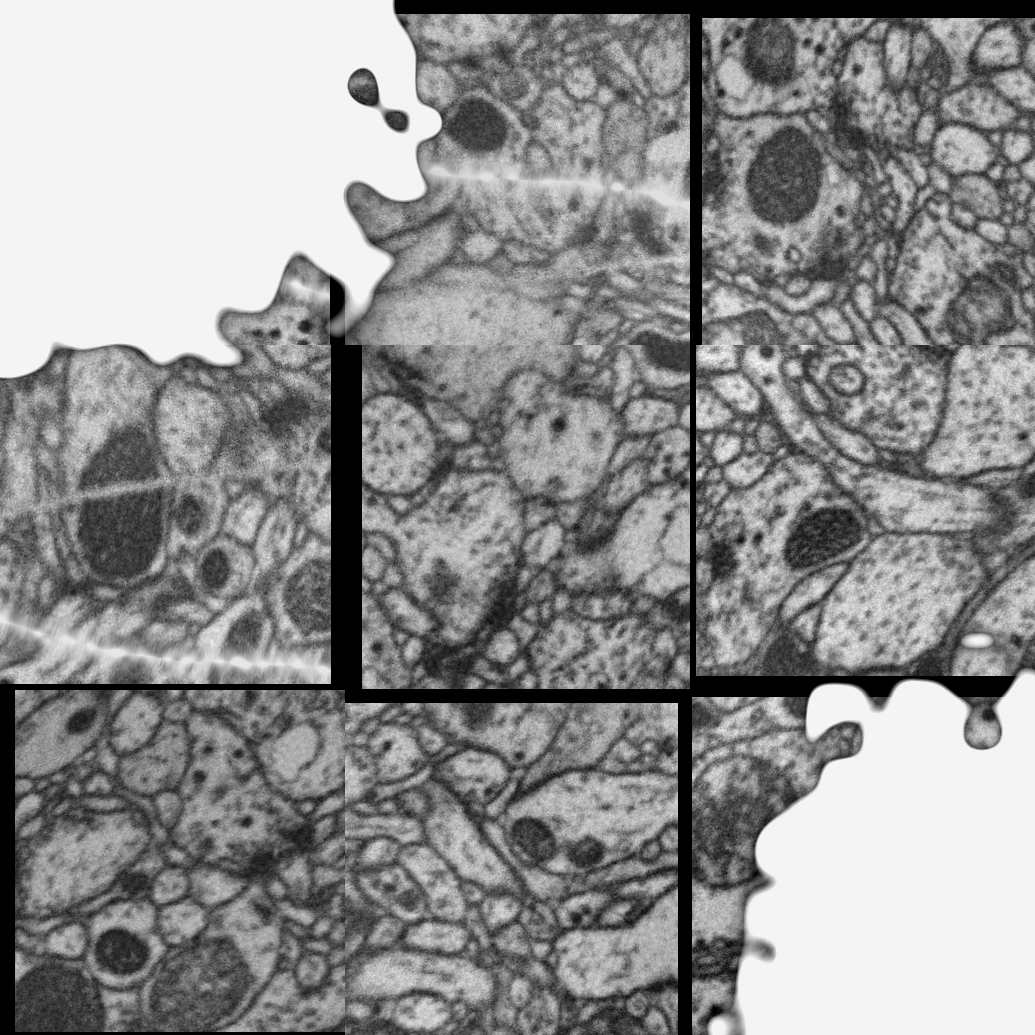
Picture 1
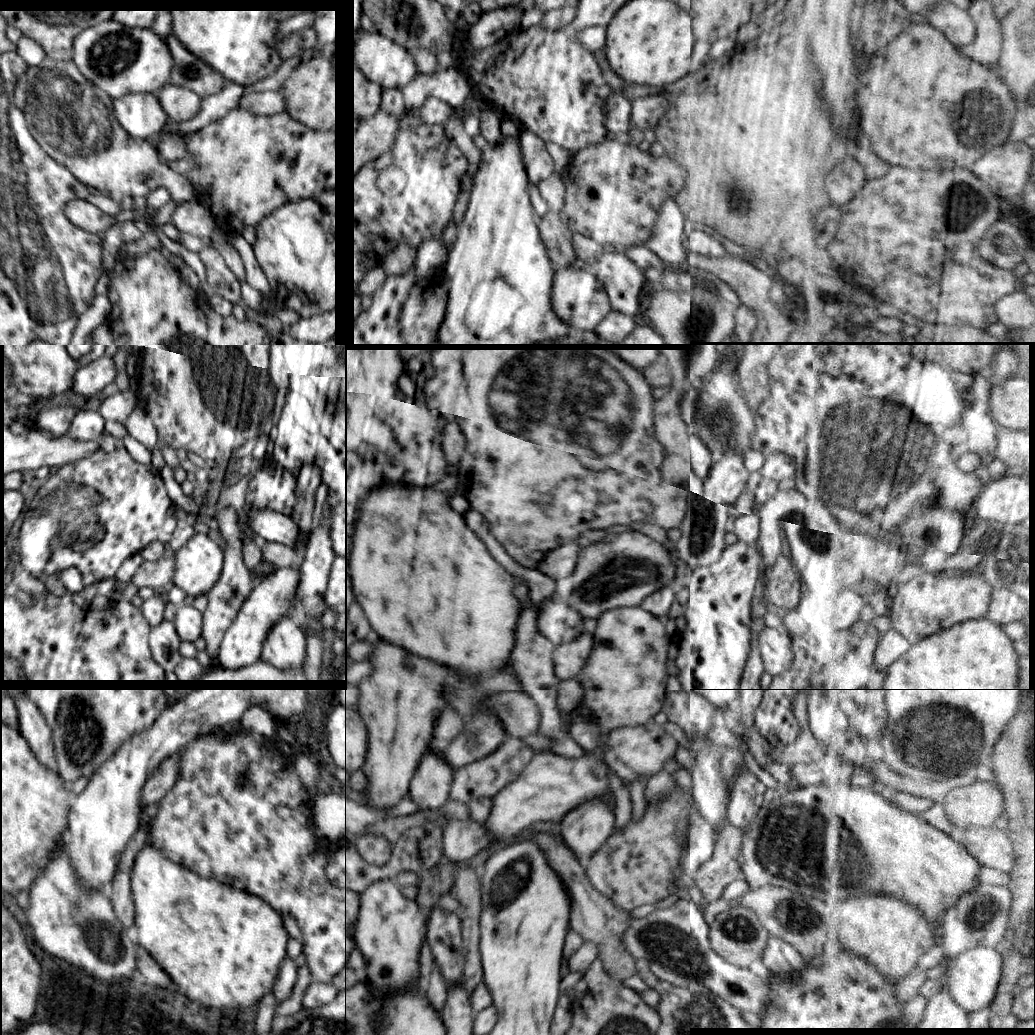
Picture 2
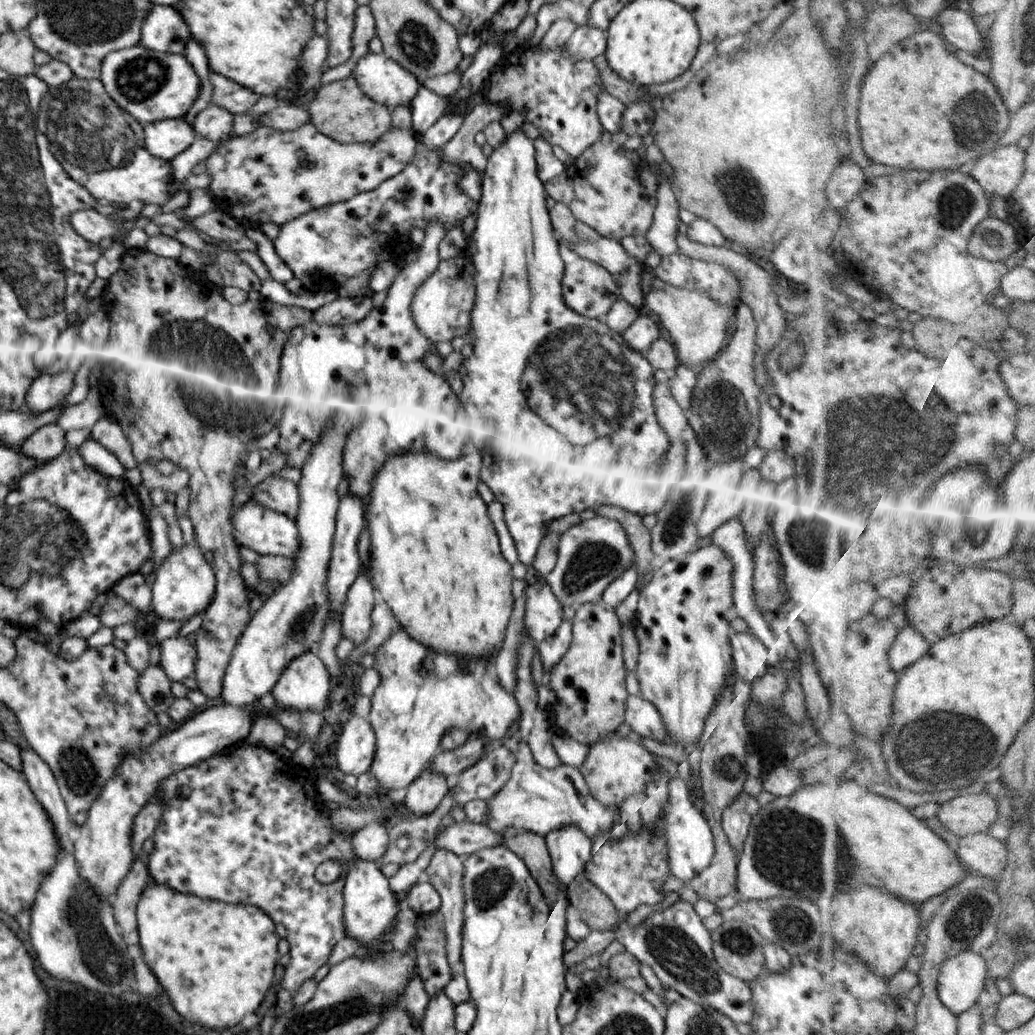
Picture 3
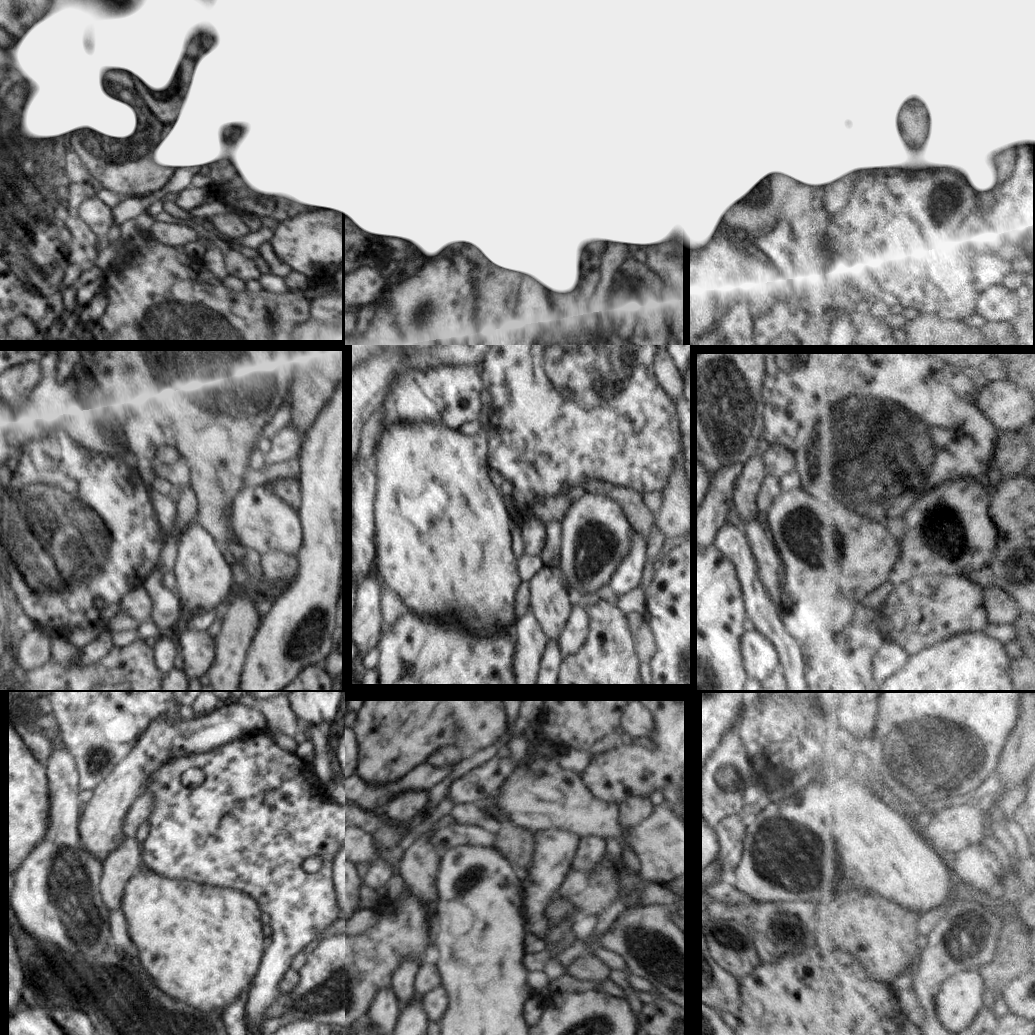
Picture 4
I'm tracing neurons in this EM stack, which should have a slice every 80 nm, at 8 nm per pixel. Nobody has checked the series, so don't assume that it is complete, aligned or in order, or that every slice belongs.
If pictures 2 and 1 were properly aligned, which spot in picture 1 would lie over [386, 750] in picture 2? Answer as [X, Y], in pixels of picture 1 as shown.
[425, 981]

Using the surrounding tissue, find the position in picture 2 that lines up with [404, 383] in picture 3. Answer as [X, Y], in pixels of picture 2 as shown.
[396, 409]

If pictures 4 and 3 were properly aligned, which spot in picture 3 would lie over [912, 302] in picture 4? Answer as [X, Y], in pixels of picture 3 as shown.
[915, 305]

